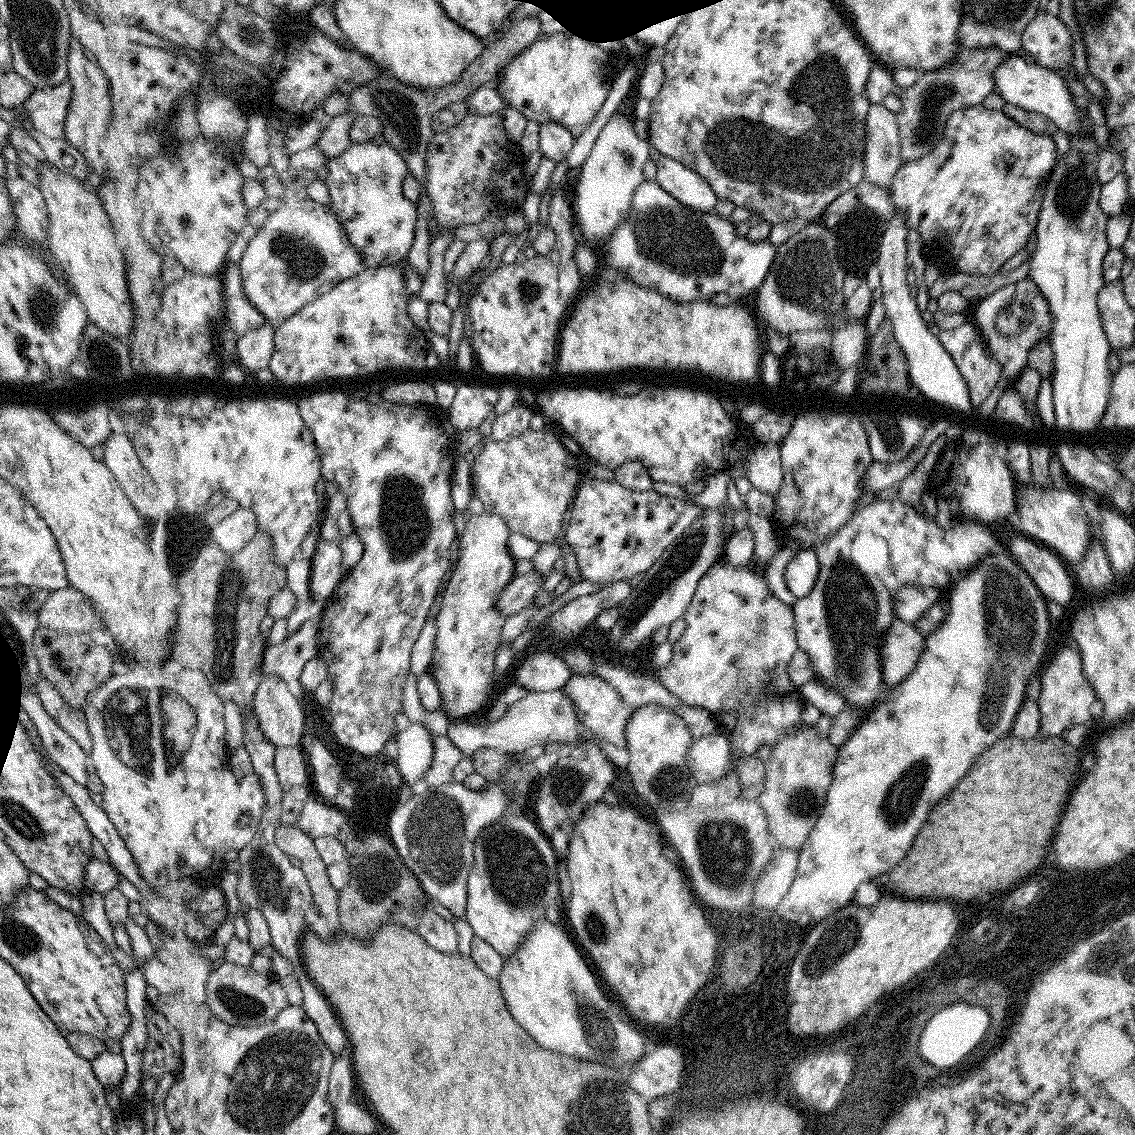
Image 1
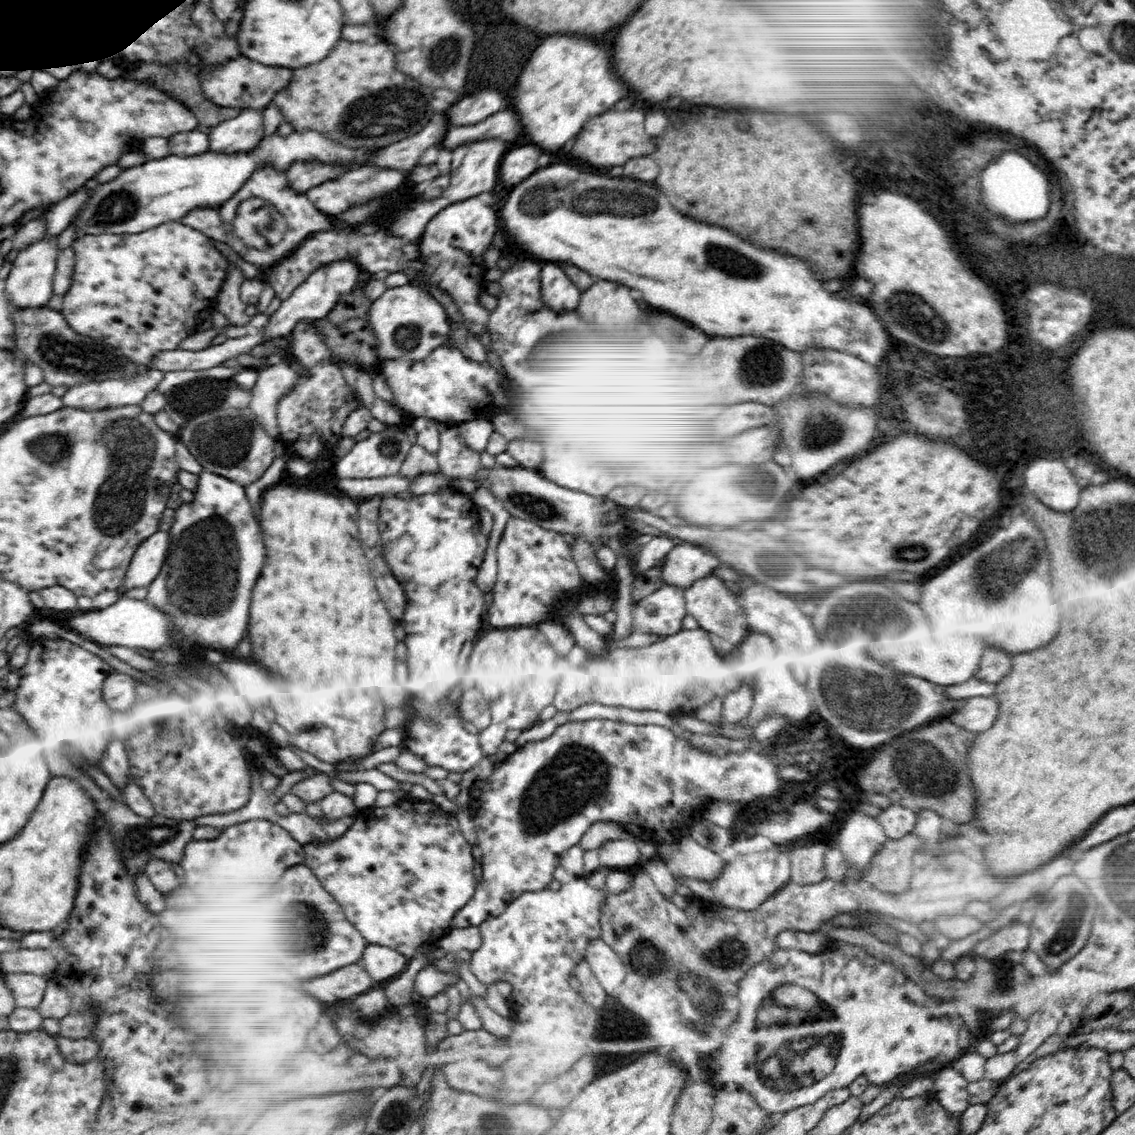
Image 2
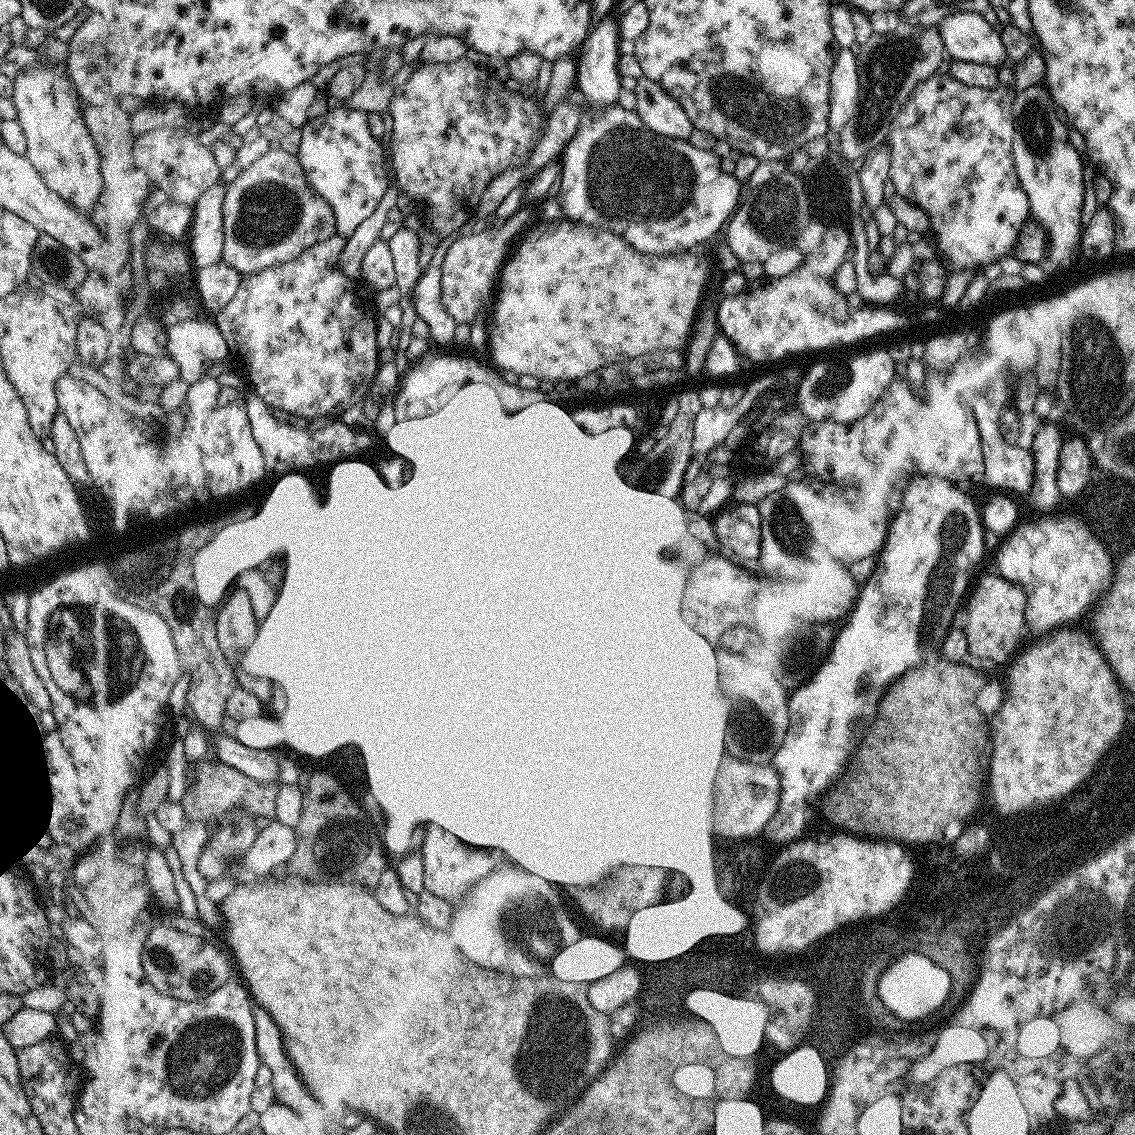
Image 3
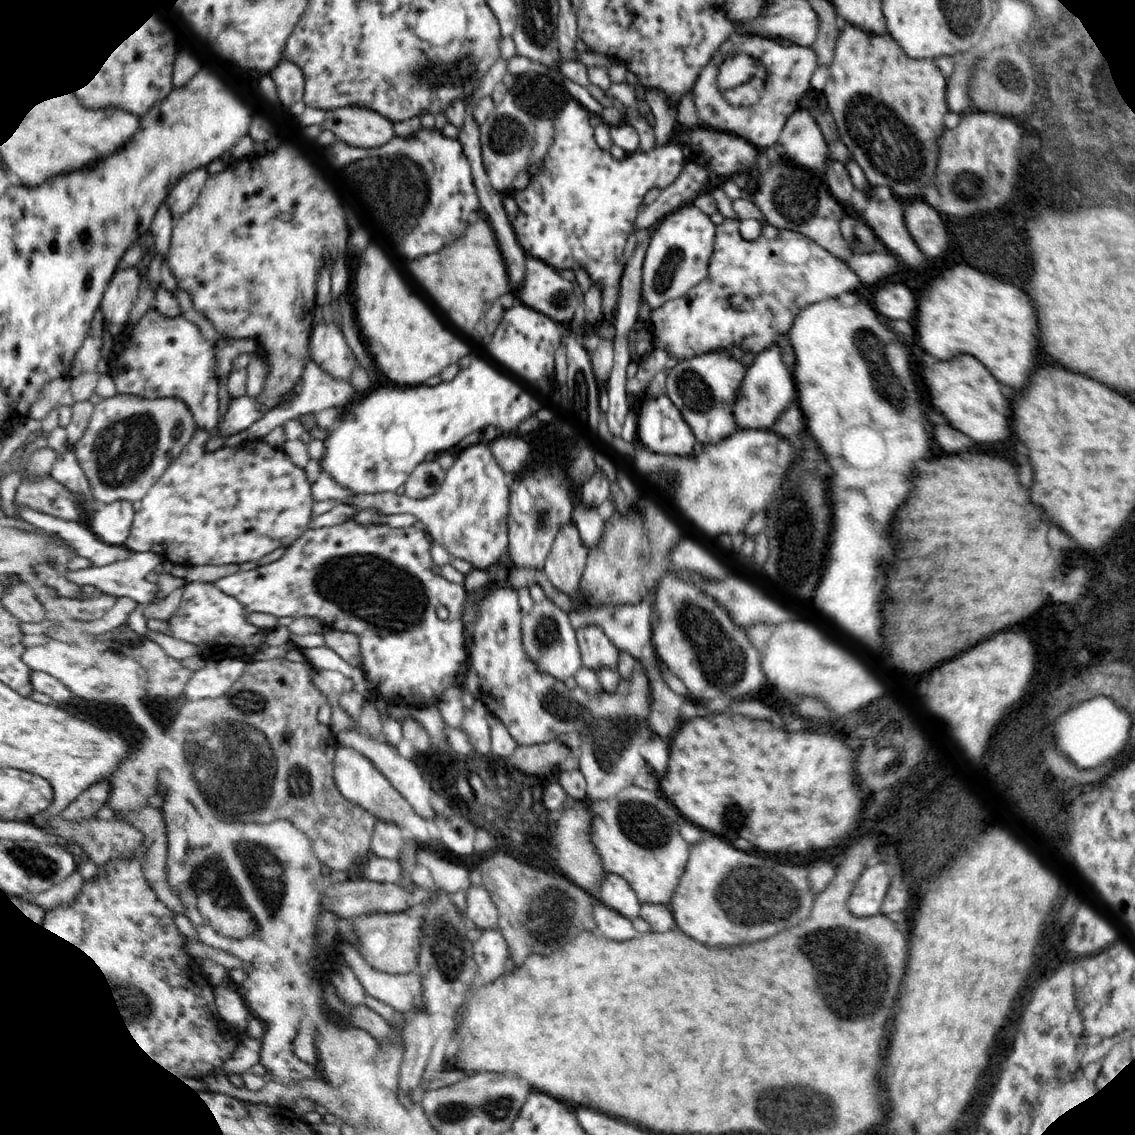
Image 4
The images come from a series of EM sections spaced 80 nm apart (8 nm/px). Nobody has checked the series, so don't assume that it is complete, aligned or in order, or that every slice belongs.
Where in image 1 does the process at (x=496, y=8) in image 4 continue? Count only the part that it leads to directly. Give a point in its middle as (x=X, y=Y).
(x=882, y=154)

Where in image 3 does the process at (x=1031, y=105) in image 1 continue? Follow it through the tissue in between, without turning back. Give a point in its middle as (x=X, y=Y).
(x=969, y=38)

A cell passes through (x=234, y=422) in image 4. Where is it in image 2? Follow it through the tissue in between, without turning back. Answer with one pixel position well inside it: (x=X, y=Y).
(x=336, y=804)

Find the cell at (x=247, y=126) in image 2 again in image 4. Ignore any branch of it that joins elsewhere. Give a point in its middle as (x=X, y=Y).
(x=633, y=0)

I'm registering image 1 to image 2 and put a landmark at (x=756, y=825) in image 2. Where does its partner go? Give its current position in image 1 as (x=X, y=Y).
(x=321, y=719)

